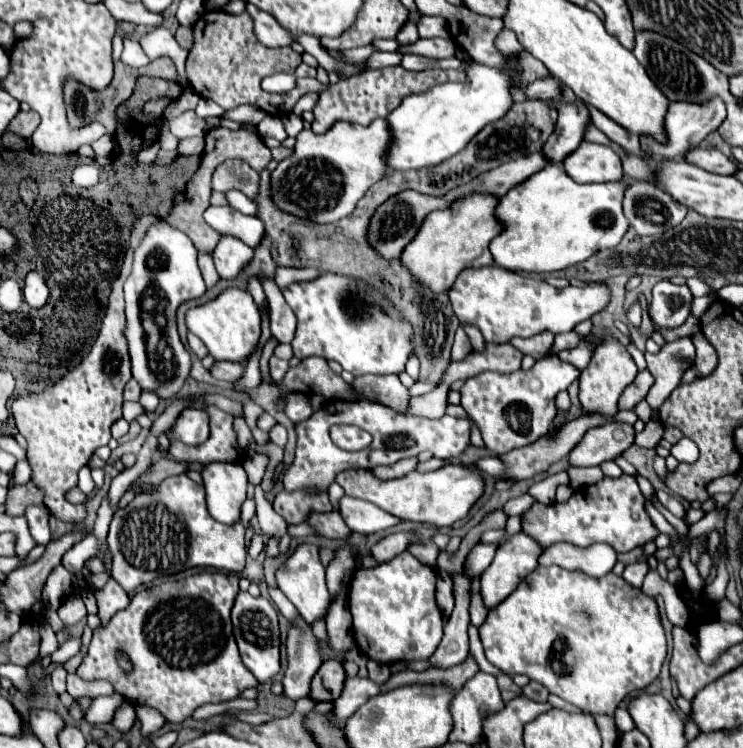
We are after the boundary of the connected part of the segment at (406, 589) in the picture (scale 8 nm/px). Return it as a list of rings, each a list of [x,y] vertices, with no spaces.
[[[402,552],[394,560],[378,564],[374,568],[358,568],[350,582],[348,600],[352,614],[352,632],[358,650],[380,664],[392,664],[400,660],[428,660],[442,640],[442,612],[434,598],[436,580],[436,570],[432,566],[422,564],[410,552]]]

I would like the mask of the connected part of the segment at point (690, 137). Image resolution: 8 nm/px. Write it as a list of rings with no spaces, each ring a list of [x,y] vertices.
[[[712,98],[708,104],[690,104],[690,102],[670,102],[668,114],[664,118],[666,142],[656,142],[654,138],[646,138],[646,150],[652,150],[658,158],[678,160],[686,154],[686,150],[694,150],[710,132],[714,132],[726,116],[724,102],[720,98]]]

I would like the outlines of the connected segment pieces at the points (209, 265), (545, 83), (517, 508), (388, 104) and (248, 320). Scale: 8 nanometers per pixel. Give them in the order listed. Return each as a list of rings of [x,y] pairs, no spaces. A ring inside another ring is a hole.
[[[198,252],[198,266],[202,270],[202,276],[206,280],[206,286],[214,286],[216,280],[218,280],[218,274],[216,274],[216,268],[214,268],[214,262],[212,262],[212,256],[208,252]]]
[[[556,78],[536,80],[536,82],[532,82],[532,84],[526,86],[524,94],[526,94],[528,100],[544,100],[544,102],[548,102],[548,100],[558,98],[558,94],[560,94],[558,86],[560,86],[560,82]]]
[[[514,498],[514,500],[508,500],[502,510],[506,516],[520,516],[526,510],[526,504],[522,498]]]
[[[390,66],[390,68],[380,68],[380,70],[368,70],[358,76],[350,76],[346,80],[340,80],[338,84],[330,86],[320,94],[320,100],[314,108],[314,122],[312,122],[312,132],[314,134],[324,134],[334,122],[346,120],[354,124],[368,126],[376,118],[386,118],[400,102],[410,96],[418,94],[424,90],[430,90],[432,86],[444,84],[444,82],[462,82],[466,78],[466,70],[442,70],[442,68],[428,68],[422,72],[408,72],[400,66]]]
[[[228,286],[214,300],[198,308],[190,308],[186,312],[186,326],[204,342],[214,360],[242,362],[252,354],[260,340],[260,312],[254,304],[254,298],[236,286]]]

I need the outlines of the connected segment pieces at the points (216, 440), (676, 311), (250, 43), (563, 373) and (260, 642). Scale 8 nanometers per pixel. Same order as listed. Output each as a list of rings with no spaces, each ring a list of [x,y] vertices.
[[[202,406],[210,414],[210,438],[202,446],[186,446],[182,442],[172,442],[172,458],[176,460],[192,460],[192,462],[228,462],[240,460],[242,450],[238,448],[236,434],[232,430],[232,416],[214,408]]]
[[[660,280],[652,290],[650,316],[662,328],[682,326],[686,318],[692,316],[692,300],[694,296],[686,284]]]
[[[204,12],[200,20],[194,24],[194,48],[190,50],[190,58],[186,58],[186,76],[192,82],[192,88],[202,96],[252,96],[252,104],[260,108],[280,108],[280,114],[290,112],[298,98],[306,92],[322,92],[328,88],[320,84],[316,78],[300,78],[296,88],[288,94],[270,94],[262,90],[260,82],[264,76],[274,72],[294,72],[302,62],[300,54],[290,46],[286,48],[266,48],[262,46],[252,32],[252,18],[244,12],[240,16],[228,12]]]
[[[546,356],[538,360],[528,372],[518,370],[512,374],[496,374],[484,372],[464,382],[462,406],[470,414],[470,418],[478,424],[482,432],[484,444],[498,454],[506,454],[514,448],[532,444],[542,434],[546,434],[556,418],[554,398],[560,390],[566,390],[576,378],[580,370],[572,364],[562,362],[558,356]]]
[[[240,592],[232,608],[232,624],[244,666],[262,684],[272,680],[280,672],[280,630],[278,630],[278,618],[274,606],[262,596],[252,598],[248,592]]]

